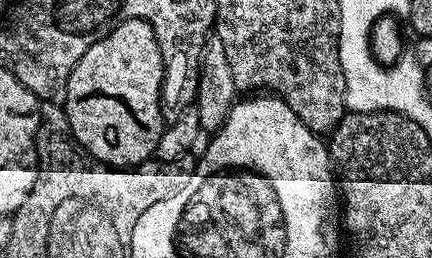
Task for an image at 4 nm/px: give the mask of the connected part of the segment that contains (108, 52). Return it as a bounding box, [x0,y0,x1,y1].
[61,20,165,169]

